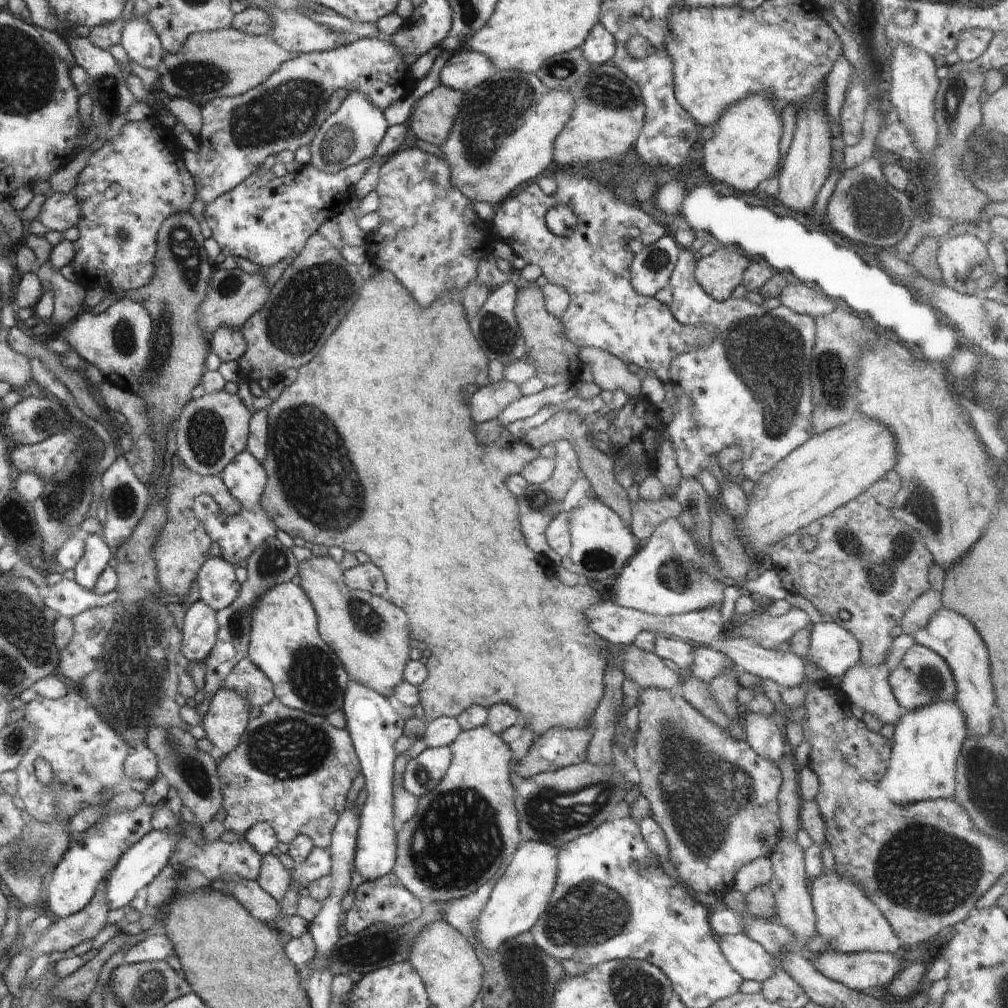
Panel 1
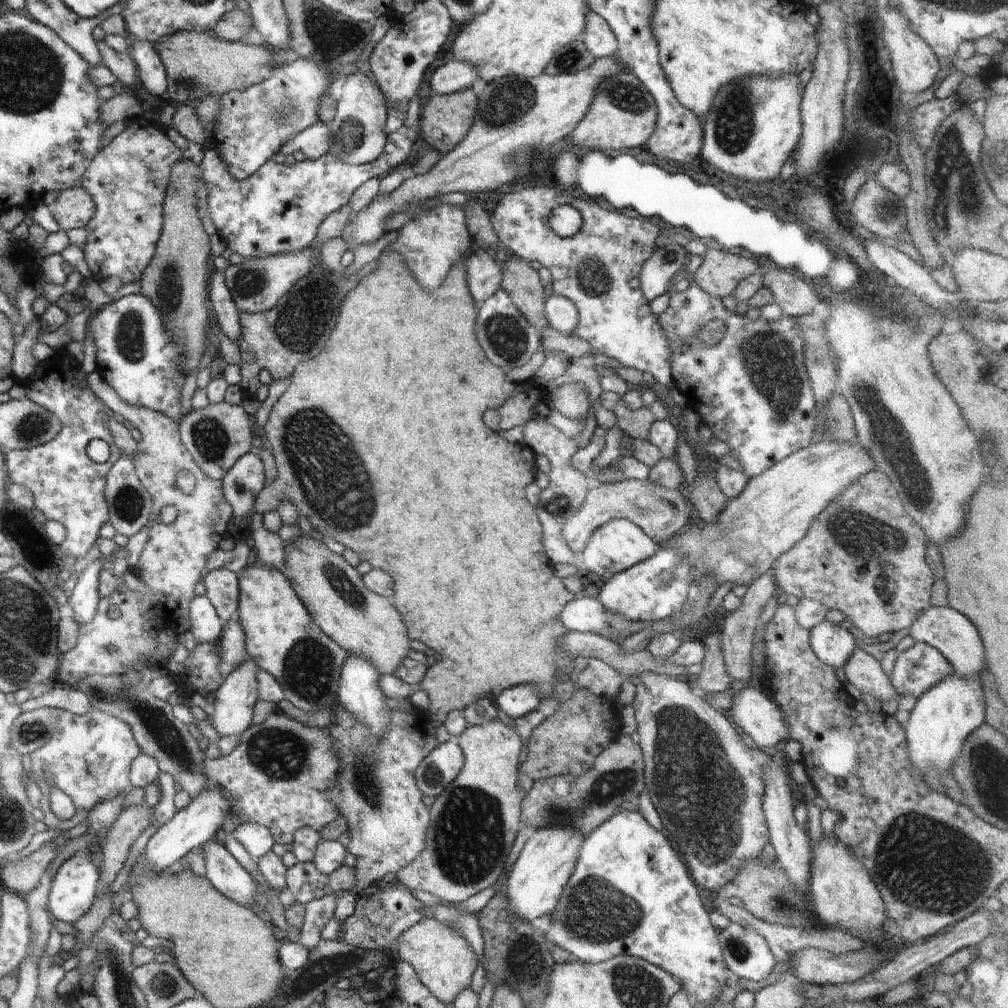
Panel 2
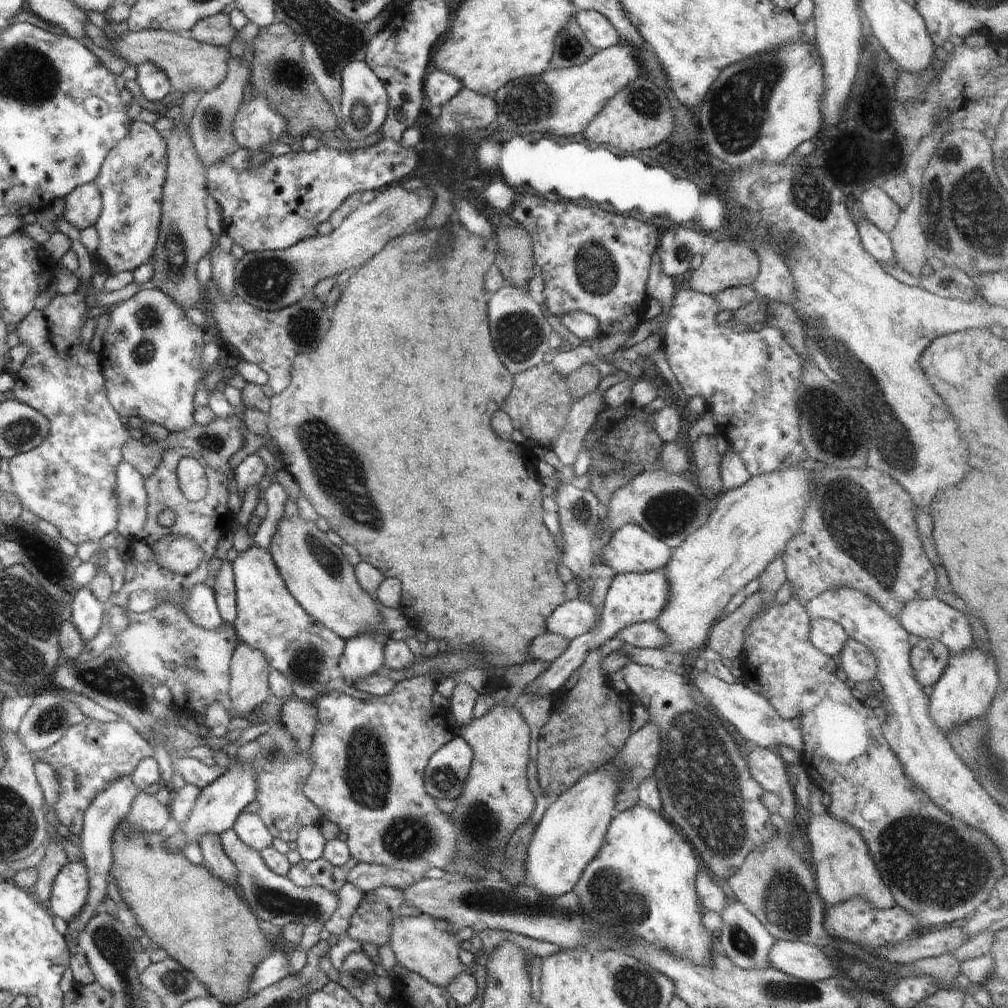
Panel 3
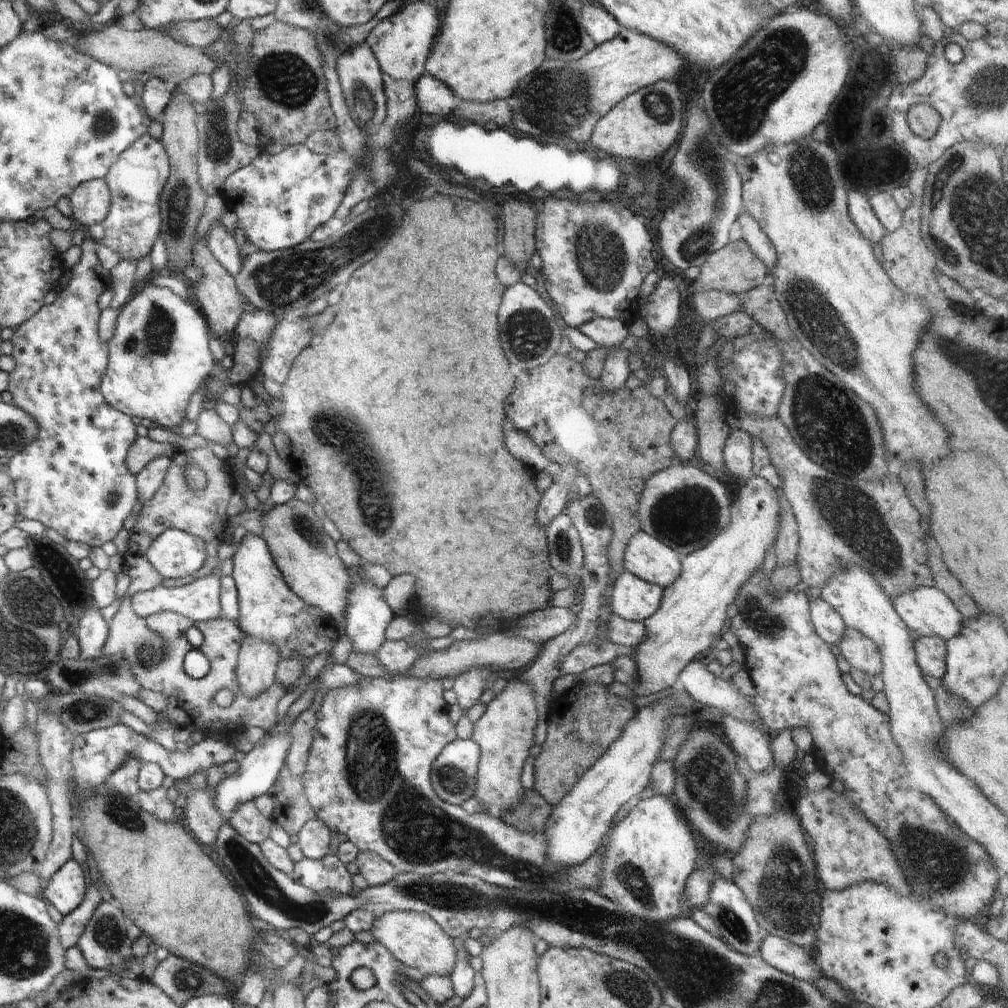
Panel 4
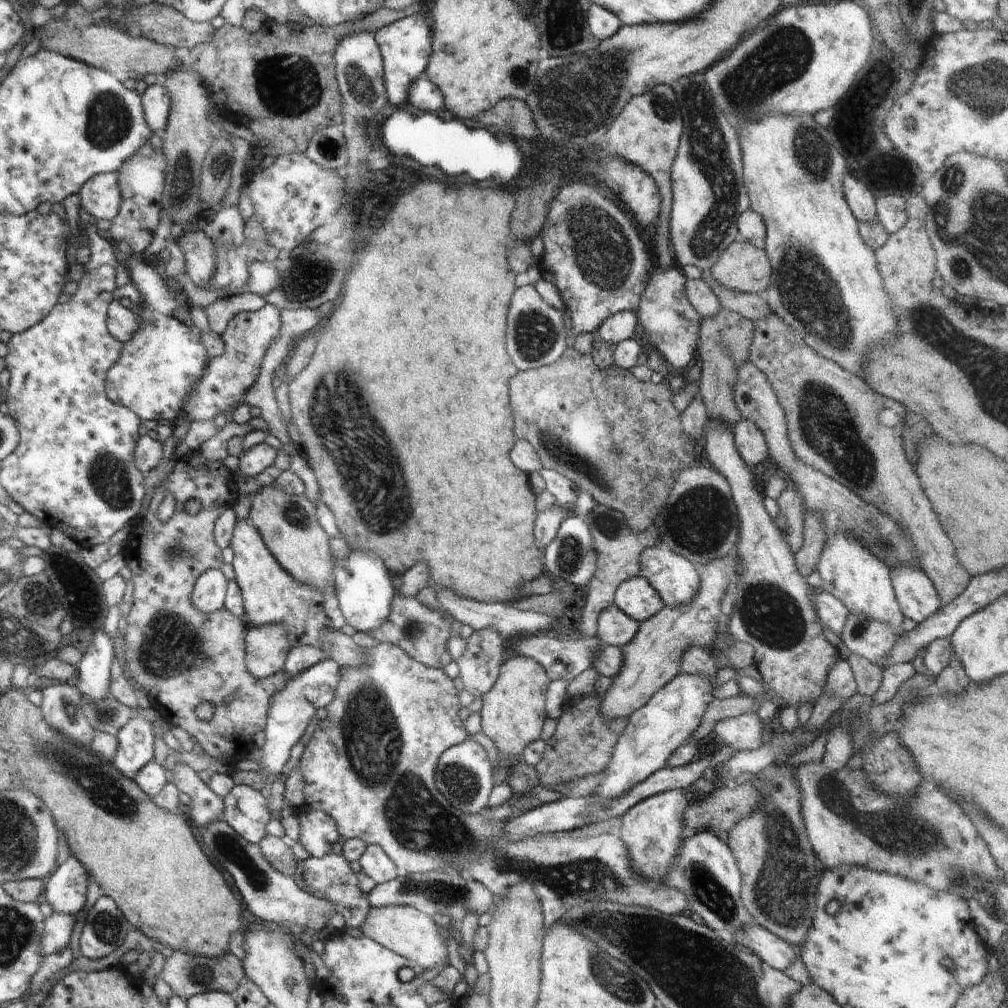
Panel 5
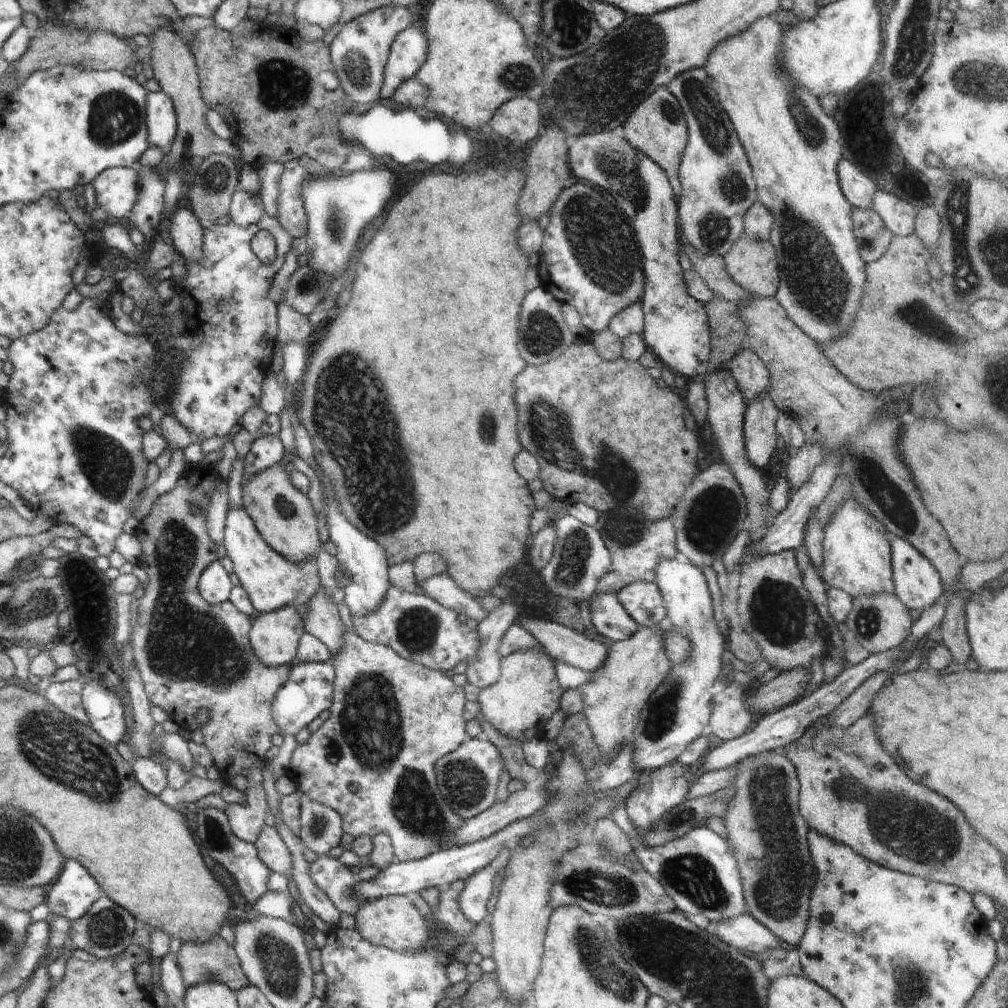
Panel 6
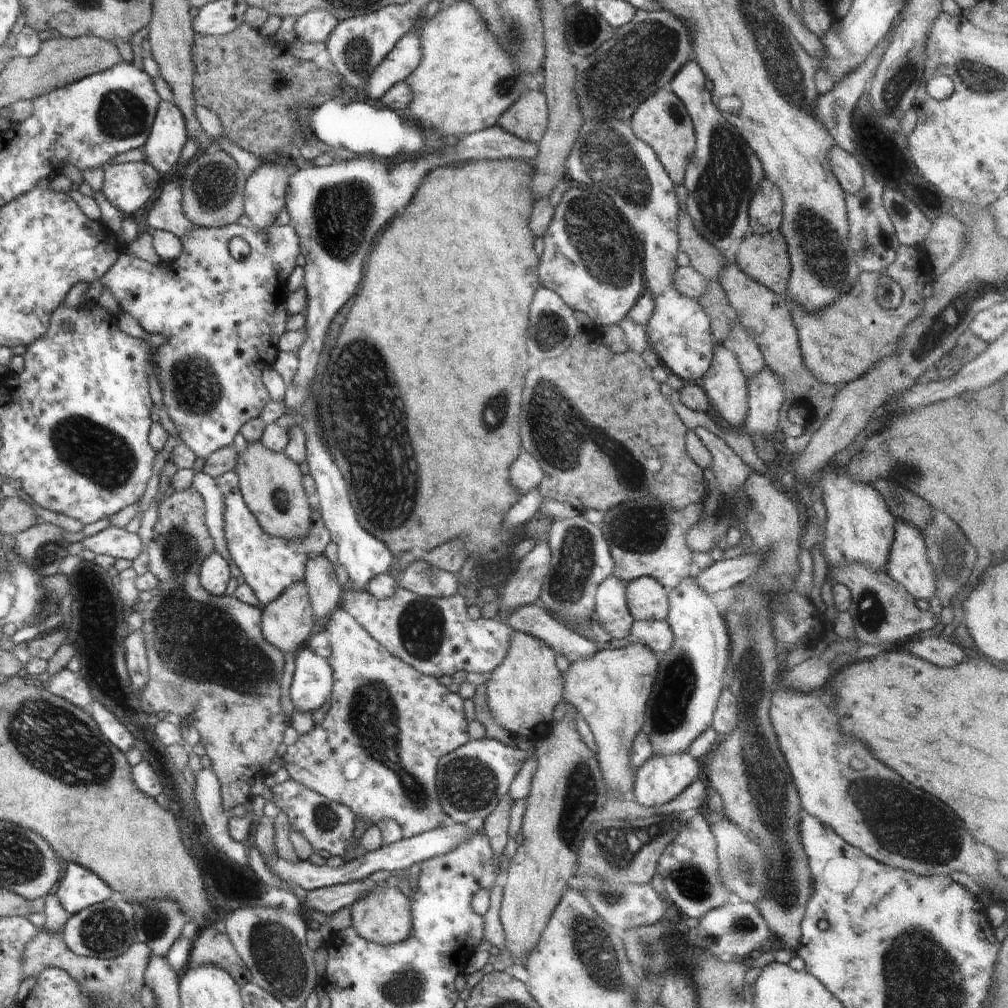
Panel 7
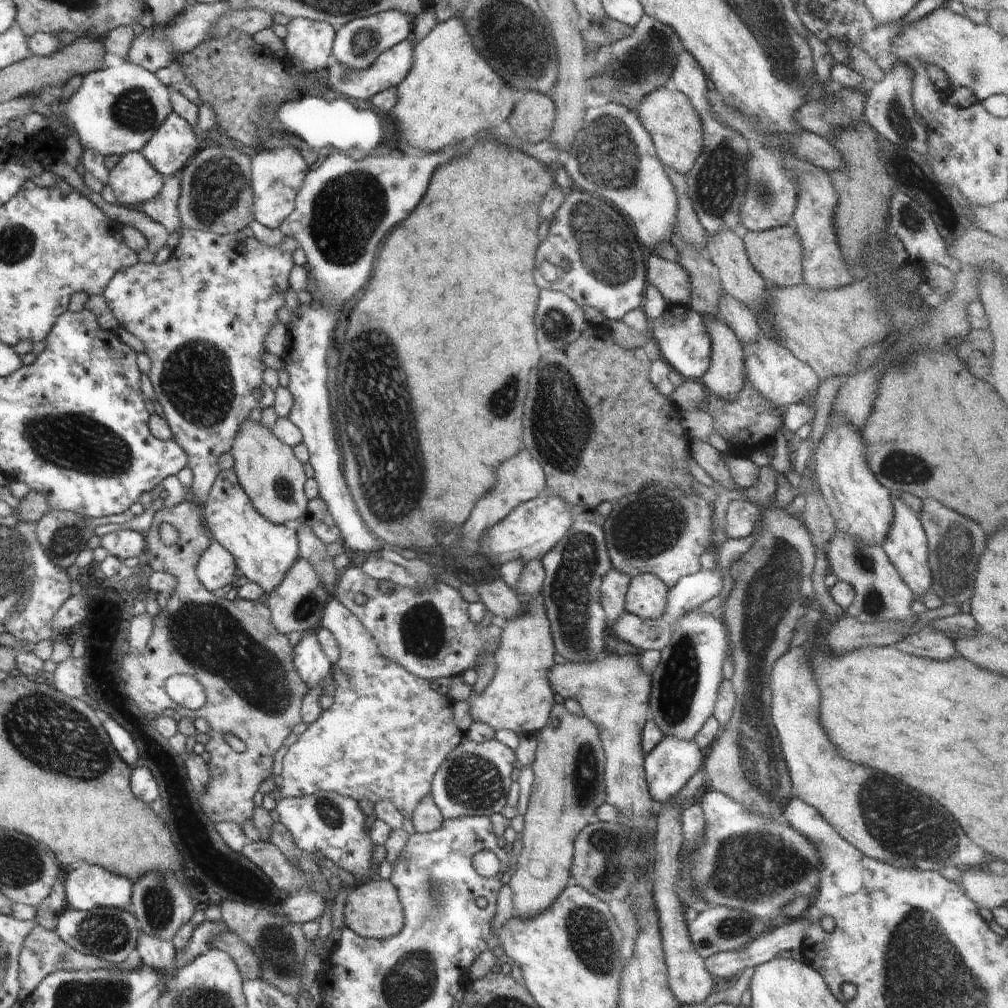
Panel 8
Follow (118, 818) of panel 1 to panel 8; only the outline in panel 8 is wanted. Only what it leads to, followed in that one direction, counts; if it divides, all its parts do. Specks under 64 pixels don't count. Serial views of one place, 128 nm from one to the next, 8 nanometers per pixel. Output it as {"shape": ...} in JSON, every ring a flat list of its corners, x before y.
{"shape":[[83,863,64,875,68,907,87,911,97,907,130,910,133,883,130,878,116,876,108,868]]}

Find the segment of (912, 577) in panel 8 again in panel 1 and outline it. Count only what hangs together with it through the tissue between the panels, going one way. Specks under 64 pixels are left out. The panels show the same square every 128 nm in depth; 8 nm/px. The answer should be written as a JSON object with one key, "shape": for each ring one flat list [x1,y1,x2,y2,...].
{"shape":[[942,607,924,627,913,634,913,638,916,643,939,654,950,667,957,688,955,700,966,715,969,735,986,734,990,731,992,717,997,711,995,692,987,646,977,628,960,613]]}

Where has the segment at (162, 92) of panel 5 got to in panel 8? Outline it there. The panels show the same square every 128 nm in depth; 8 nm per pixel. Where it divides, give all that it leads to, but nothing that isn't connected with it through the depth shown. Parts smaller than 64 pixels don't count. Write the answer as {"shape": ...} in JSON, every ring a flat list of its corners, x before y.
{"shape":[[172,112,150,138,141,153,163,177,179,175,198,151,193,128,178,114]]}

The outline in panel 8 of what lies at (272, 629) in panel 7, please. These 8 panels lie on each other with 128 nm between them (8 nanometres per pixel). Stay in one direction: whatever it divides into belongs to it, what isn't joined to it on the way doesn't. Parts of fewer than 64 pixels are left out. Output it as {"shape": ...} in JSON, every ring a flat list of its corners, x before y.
{"shape":[[298,557,297,561,288,570,280,584,269,592,268,608,271,612,271,621,279,633,283,635,289,632,316,630,332,594,329,594,322,579,318,577,316,569,304,557]]}

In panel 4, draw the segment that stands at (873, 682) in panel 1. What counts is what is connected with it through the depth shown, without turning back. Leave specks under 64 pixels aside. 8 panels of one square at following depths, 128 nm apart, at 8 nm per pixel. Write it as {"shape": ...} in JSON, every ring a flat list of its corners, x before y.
{"shape":[[846,628,834,649,848,660,850,666,867,672,870,676,882,670,883,664,878,645,857,630]]}

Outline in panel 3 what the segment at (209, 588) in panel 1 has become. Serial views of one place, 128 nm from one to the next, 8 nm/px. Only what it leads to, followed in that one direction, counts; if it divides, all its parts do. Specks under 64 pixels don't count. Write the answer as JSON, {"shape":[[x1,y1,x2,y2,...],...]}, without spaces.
{"shape":[[221,565,220,576,214,584,215,601,224,623,233,623,237,615,237,598,235,593,233,566]]}

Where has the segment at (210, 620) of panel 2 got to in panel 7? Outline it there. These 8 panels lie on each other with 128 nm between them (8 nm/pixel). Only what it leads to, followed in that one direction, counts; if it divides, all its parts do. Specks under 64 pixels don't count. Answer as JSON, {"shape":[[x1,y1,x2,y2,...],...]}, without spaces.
{"shape":[[214,552,204,559,199,570,199,583,204,590,214,596,222,596,230,578,230,567,219,552]]}

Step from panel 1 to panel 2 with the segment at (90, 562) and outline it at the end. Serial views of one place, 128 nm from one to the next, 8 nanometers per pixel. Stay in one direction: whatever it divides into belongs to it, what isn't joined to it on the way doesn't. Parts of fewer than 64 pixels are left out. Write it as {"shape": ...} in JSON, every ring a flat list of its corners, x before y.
{"shape":[[100,558,89,563,78,576,69,603,75,612,74,619,79,623,89,623,97,613,97,602,101,600,98,586,98,573,109,566,108,559]]}

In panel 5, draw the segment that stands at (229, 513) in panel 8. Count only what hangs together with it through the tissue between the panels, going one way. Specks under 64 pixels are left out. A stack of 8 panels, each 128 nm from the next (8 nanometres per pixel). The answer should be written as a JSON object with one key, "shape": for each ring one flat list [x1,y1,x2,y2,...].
{"shape":[[238,519,235,524,234,537,230,544,234,551,235,582,242,592,244,604,244,622,249,626,279,624,286,628,286,640,290,648,298,646,325,645,326,634,331,630,331,620,324,611,322,592,312,586,296,582,286,570,279,566,274,556,268,551,258,530,246,519]]}

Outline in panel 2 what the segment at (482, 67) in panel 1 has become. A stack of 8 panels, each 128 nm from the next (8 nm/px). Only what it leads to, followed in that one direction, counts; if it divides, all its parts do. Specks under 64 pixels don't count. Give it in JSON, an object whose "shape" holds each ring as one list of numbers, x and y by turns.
{"shape":[[453,58,433,72,430,78,431,94,449,95,470,89,479,78,477,70,470,63]]}

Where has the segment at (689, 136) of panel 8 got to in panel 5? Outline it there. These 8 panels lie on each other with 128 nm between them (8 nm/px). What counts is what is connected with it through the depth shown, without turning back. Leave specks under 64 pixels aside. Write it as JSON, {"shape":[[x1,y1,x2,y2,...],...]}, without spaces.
{"shape":[[658,84,642,95,634,95,626,102,622,112,616,116,610,128,604,134,605,143,602,144,610,154,632,162,644,170,648,176,654,178,658,190,662,194,662,214,658,216,656,225,655,254,659,266,669,268,674,264,671,245,669,242,669,220,672,209,672,190,670,190,670,174,676,158,677,149,682,137,683,121,679,102,672,86]]}

